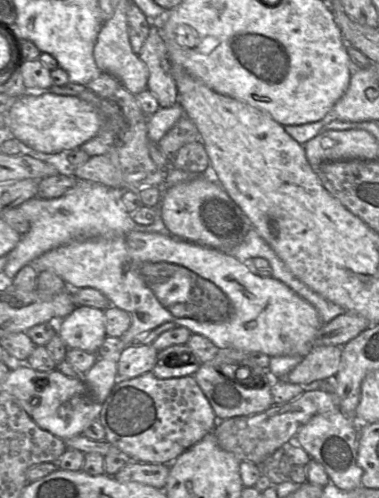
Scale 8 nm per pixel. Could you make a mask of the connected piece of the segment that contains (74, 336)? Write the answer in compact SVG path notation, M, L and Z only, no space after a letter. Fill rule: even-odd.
M89 306L76 307L56 323L57 334L68 348L97 353L107 337L104 311Z

